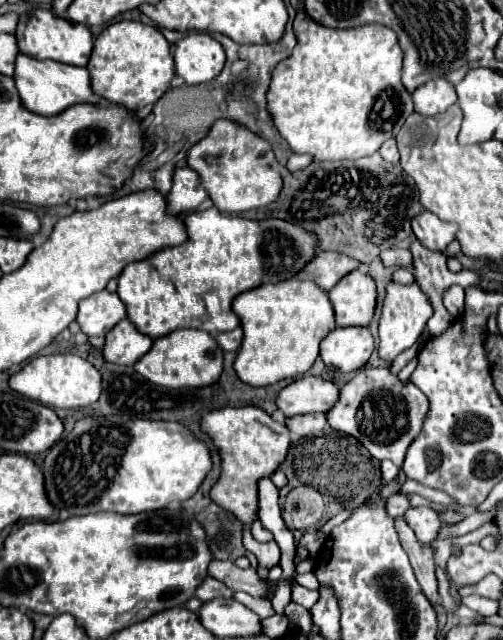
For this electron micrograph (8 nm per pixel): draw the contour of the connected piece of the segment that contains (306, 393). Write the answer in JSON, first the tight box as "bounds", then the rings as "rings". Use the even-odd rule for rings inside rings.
{"bounds":[276,376,340,416],"rings":[[[302,376],[280,390],[276,404],[286,416],[328,412],[336,404],[338,394],[340,390],[334,382],[320,376]]]}

